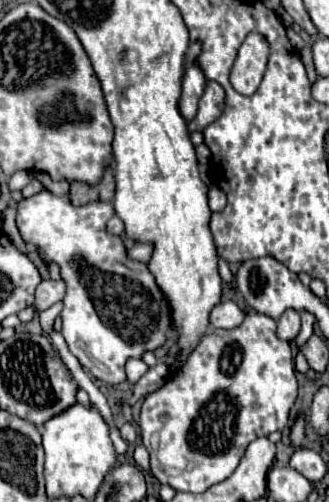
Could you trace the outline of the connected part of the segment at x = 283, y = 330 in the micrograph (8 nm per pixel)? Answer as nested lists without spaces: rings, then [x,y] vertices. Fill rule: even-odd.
[[[290,309],[286,311],[280,319],[278,319],[278,329],[276,329],[276,335],[280,339],[286,339],[286,341],[292,341],[300,331],[300,313]]]

